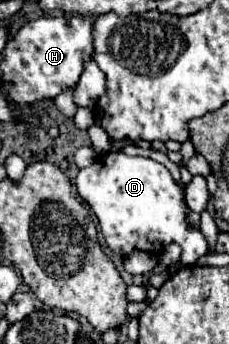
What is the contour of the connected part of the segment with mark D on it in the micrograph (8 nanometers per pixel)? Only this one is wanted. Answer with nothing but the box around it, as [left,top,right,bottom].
[76,151,208,265]

